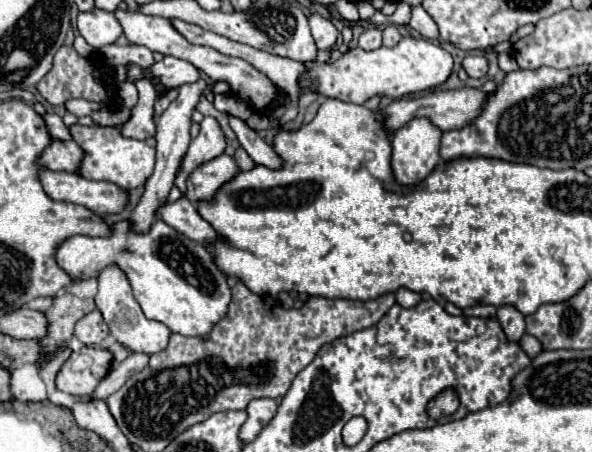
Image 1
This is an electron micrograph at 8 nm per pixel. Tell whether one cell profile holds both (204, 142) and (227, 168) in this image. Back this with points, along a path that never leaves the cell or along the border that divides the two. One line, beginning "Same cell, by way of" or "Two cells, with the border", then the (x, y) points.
Two cells, with the border (186, 195), (187, 181), (193, 169), (199, 168), (202, 164), (214, 160), (214, 158), (224, 153)

